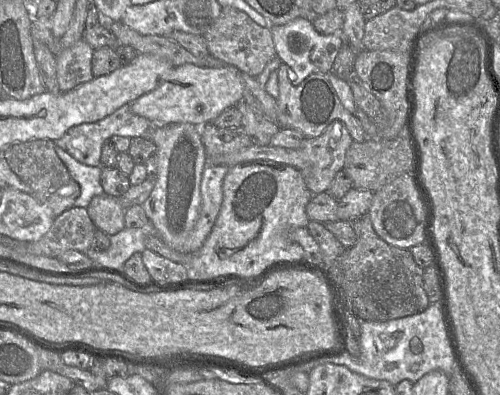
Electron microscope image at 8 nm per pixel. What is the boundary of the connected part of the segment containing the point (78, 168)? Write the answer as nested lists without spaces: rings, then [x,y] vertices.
[[[54,147],[57,156],[67,167],[71,177],[79,184],[80,194],[74,201],[74,207],[87,208],[92,198],[104,193],[100,177],[102,168],[87,166],[74,159],[68,152]]]

